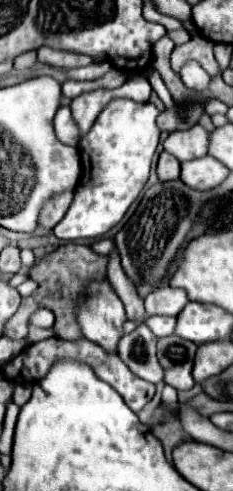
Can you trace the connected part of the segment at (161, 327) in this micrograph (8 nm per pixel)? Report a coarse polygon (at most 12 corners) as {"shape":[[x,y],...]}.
{"shape":[[150,316],[146,324],[156,338],[174,334],[174,316]]}

